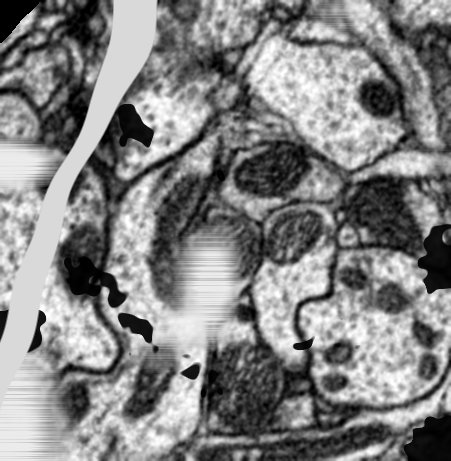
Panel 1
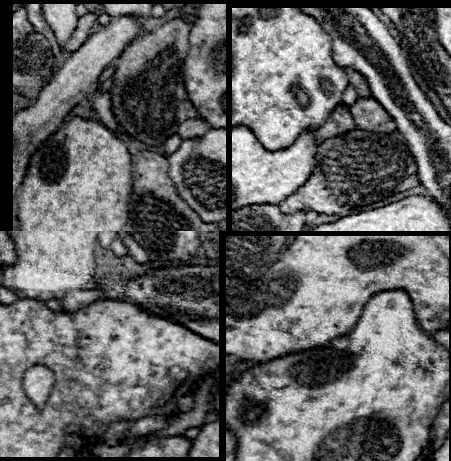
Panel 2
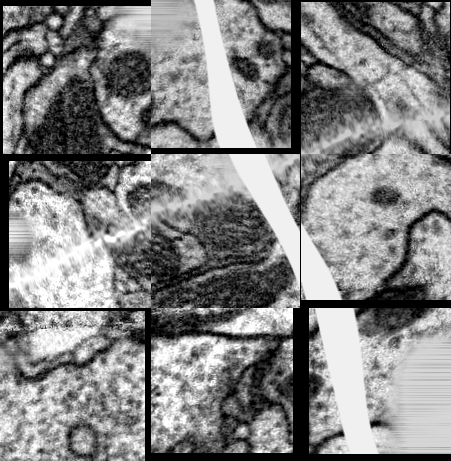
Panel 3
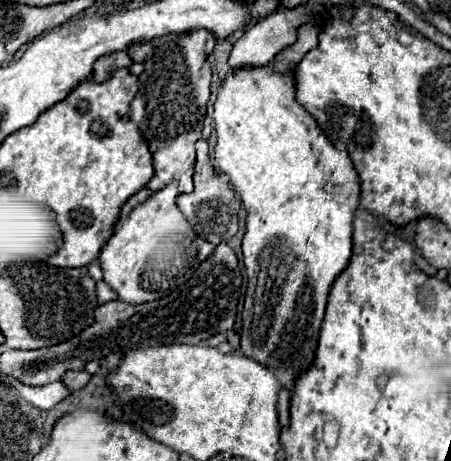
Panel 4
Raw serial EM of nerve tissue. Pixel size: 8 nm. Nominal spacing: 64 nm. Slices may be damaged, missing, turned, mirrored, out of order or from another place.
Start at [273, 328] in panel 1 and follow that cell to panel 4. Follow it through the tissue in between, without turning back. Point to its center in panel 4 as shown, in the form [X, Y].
[151, 253]

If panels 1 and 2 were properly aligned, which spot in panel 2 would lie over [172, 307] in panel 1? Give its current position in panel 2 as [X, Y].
[318, 267]

